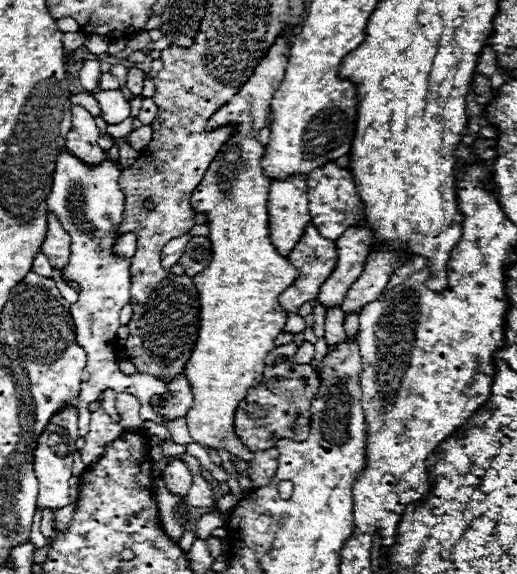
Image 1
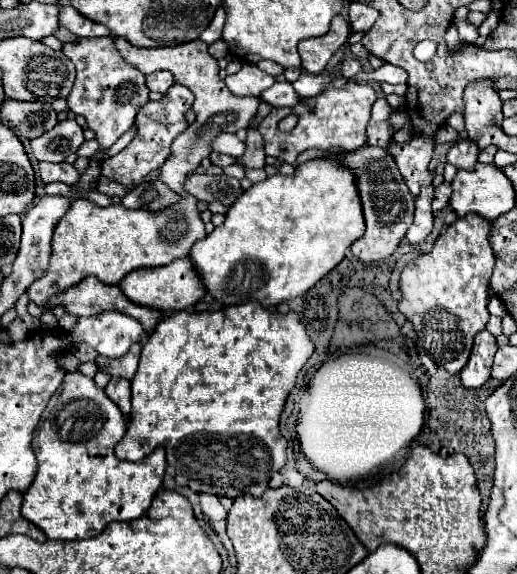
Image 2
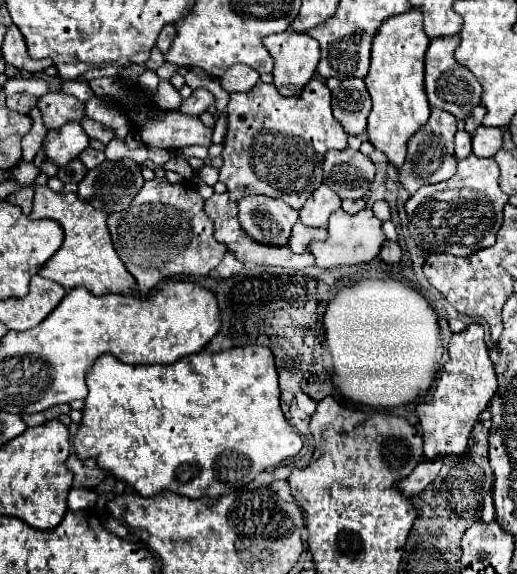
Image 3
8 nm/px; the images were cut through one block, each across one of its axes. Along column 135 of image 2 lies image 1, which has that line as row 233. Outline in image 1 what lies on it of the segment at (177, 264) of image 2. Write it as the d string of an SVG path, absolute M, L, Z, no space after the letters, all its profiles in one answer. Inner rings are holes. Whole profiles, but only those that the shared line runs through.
M302 174L271 181L268 214L270 238L288 256L310 222L306 178Z

